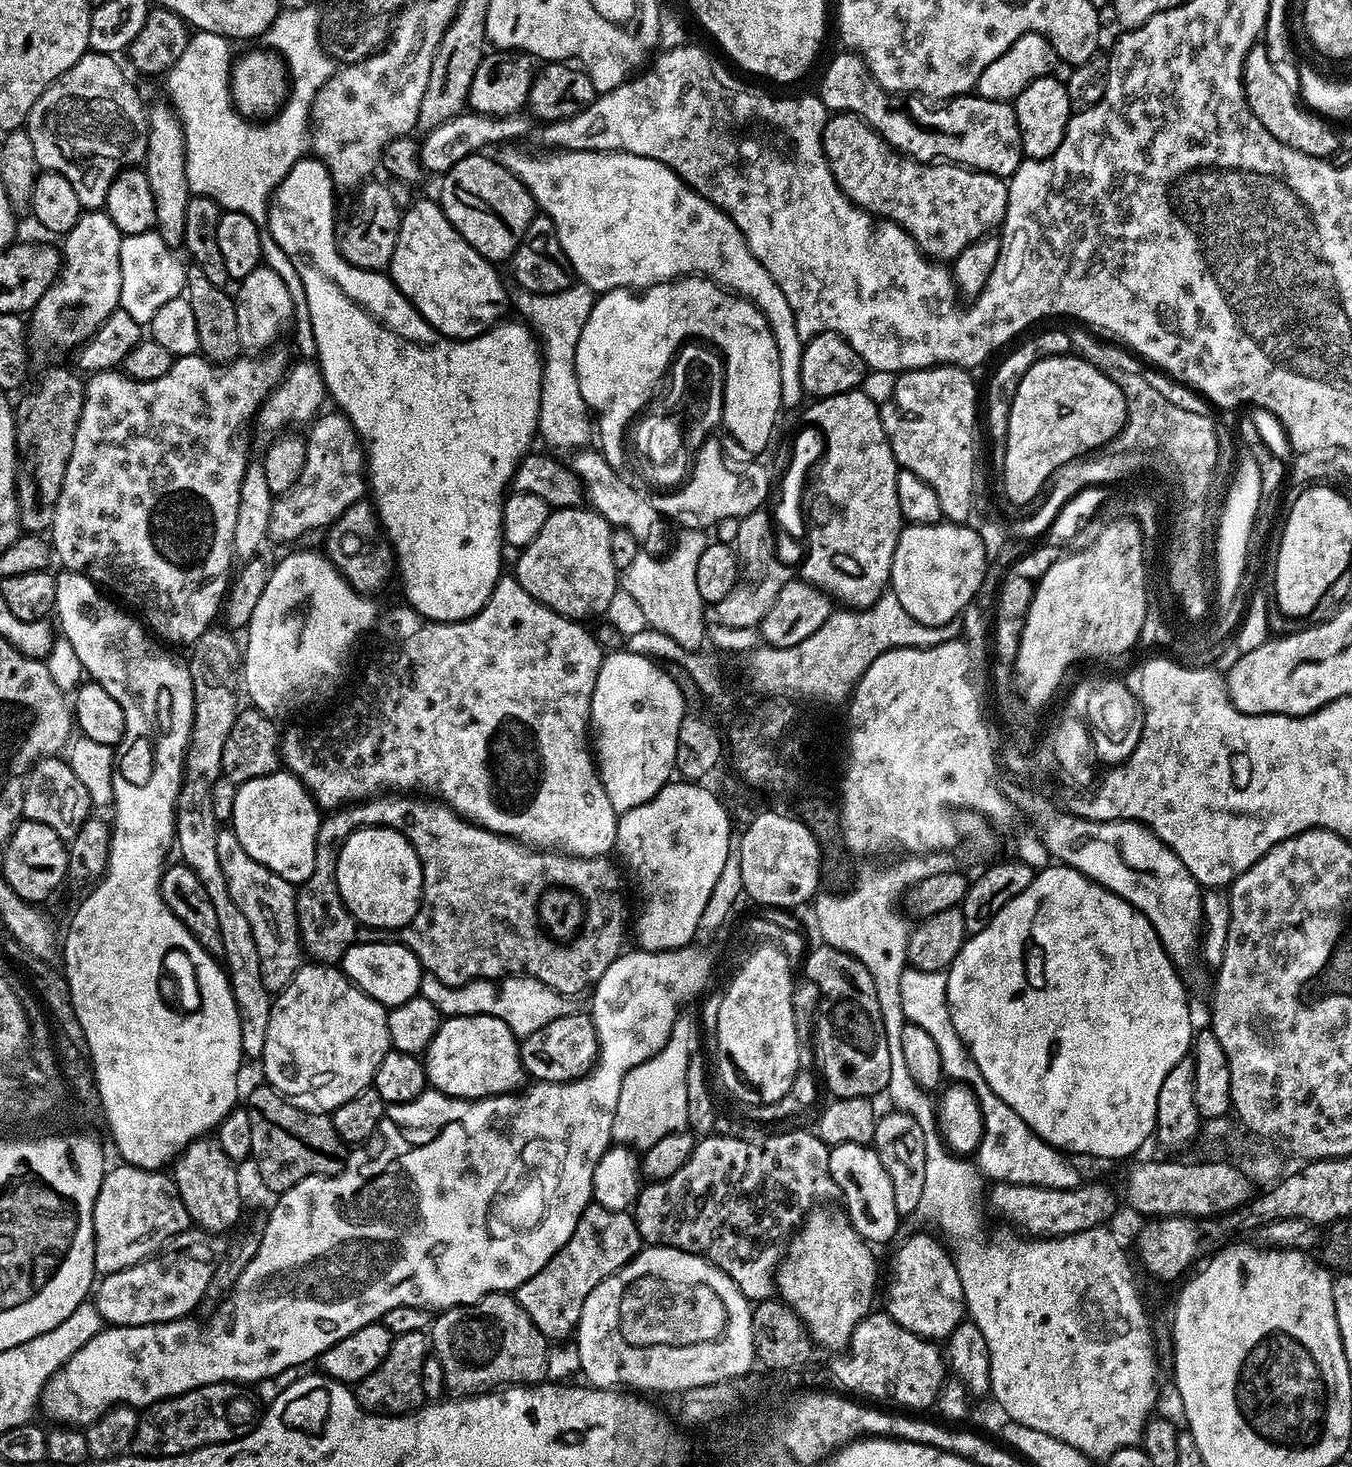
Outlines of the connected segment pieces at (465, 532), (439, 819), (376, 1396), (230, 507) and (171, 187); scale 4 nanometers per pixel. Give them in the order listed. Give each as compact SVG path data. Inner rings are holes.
M301 158L288 171L286 178L282 178L282 182L272 194L272 202L268 206L266 232L274 238L274 242L278 242L282 254L286 254L286 258L292 260L294 270L298 270L302 278L302 286L310 310L310 322L314 330L315 359L322 370L322 378L328 387L331 403L333 400L336 403L333 405L352 423L354 430L360 436L360 443L364 445L366 484L370 489L370 500L376 509L377 516L380 517L380 527L383 528L384 535L392 546L394 564L398 569L398 580L404 583L404 596L408 599L405 601L425 620L437 622L468 620L474 614L478 614L482 606L486 606L494 586L502 575L500 567L504 564L504 552L506 553L502 530L505 493L509 491L516 467L522 462L524 456L529 455L531 448L528 447L532 444L532 436L534 440L540 427L540 395L542 394L542 366L544 365L540 345L532 329L524 322L519 322L520 324L501 322L483 332L481 336L475 336L469 340L451 340L449 336L444 336L438 330L434 330L434 326L430 326L430 322L426 322L426 318L422 318L419 310L400 293L398 286L394 286L391 275L383 271L371 272L344 261L344 255L338 247L337 233L324 228L324 223L328 220L328 212L336 208L336 195L338 195L338 189L332 181L328 167L318 159ZM296 224L304 225L296 232Z
M384 794L337 808L321 819L314 854L314 874L299 885L296 893L303 951L307 955L309 952L313 961L335 965L343 961L346 950L357 943L358 923L343 904L335 882L337 849L351 832L380 825L405 833L421 860L424 890L420 908L411 924L399 929L398 940L419 958L425 973L436 976L448 986L523 974L573 998L579 997L579 992L587 993L595 988L598 978L606 974L606 966L617 960L625 947L621 869L616 869L608 856L570 856L555 850L530 848L519 840L510 840L465 820L439 799L412 798L408 794Z
M424 1332L395 1337L378 1370L355 1385L356 1401L365 1412L378 1416L403 1416L406 1412L415 1412L426 1400L422 1390L422 1368L429 1355L430 1340Z
M272 352L269 356L258 357L257 360L251 360L247 355L248 354L241 354L231 363L213 363L212 360L208 359L208 357L203 354L185 356L182 360L184 368L174 366L169 370L168 374L163 375L162 378L155 378L154 381L135 380L132 376L125 375L125 373L120 370L94 372L87 377L84 386L82 418L78 422L78 430L74 434L74 450L70 454L70 462L66 466L66 478L62 482L62 494L58 494L58 506L54 510L54 518L52 519L52 526L50 529L50 543L52 550L55 559L57 561L61 560L61 562L64 563L61 565L63 565L67 571L86 574L92 579L92 581L94 581L95 584L100 585L101 589L107 590L113 597L119 598L123 601L123 603L127 605L133 613L138 614L139 619L143 621L143 623L147 625L147 627L151 629L151 631L155 633L161 641L167 642L169 645L185 644L185 646L191 646L195 644L197 638L199 638L206 629L213 627L215 620L212 619L214 619L216 615L218 615L218 617L221 615L222 605L225 603L226 597L229 594L230 577L234 572L234 566L232 568L232 564L234 565L234 553L232 551L232 547L234 546L234 528L238 526L238 502L240 501L240 491L242 490L242 474L246 469L248 469L250 463L250 457L248 457L248 440L244 437L244 427L246 427L251 420L253 423L254 417L260 411L260 405L263 404L265 398L274 391L277 384L280 383L280 379L282 379L285 372L287 372L290 367L290 359L288 360L288 356L284 352Z
M171 103L151 105L148 108L148 153L144 155L142 171L150 182L150 194L154 194L154 231L170 247L179 249L186 234L186 206L188 205L188 183L186 182L186 146L184 128Z

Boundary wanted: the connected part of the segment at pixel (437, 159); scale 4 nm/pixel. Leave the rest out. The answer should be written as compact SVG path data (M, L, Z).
M470 110L448 119L442 125L428 132L419 145L420 162L427 173L445 173L464 157L473 156L483 151L486 146L495 146L516 142L518 138L535 131L535 119L527 113L516 113L510 116L488 116Z

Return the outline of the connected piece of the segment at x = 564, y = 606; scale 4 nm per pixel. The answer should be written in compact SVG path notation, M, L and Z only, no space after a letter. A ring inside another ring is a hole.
M591 507L558 508L549 511L538 538L519 553L514 575L535 600L569 618L607 613L610 598L618 591L618 570L610 555L612 525Z

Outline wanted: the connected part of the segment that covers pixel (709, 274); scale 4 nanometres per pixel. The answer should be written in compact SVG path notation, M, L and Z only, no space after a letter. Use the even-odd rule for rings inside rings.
M520 146L501 147L499 149L501 152L498 153L499 162L502 166L506 166L506 170L510 170L510 174L514 174L524 183L526 190L530 190L537 209L543 215L548 216L550 222L554 222L554 230L558 242L562 246L562 254L566 254L569 269L579 283L585 284L594 294L607 294L616 288L643 290L652 284L660 285L663 280L675 280L685 274L695 274L713 280L727 291L736 293L737 296L743 296L747 303L755 306L763 314L768 328L774 334L779 407L781 409L796 407L799 409L801 407L800 399L805 399L806 396L802 386L802 354L806 341L798 334L798 326L794 326L794 310L790 310L790 302L786 302L786 294L782 294L782 286L778 286L778 282L774 282L774 278L770 278L770 270L766 270L766 266L762 266L762 262L758 262L758 258L754 258L754 254L750 254L750 246L746 242L742 230L738 230L738 226L734 226L734 222L721 208L716 208L709 200L702 198L702 194L695 192L677 172L670 170L670 166L666 166L654 158L642 158L638 154L629 152L565 152L563 150L540 150L537 156L531 156L530 153L523 152L522 149L516 147Z

